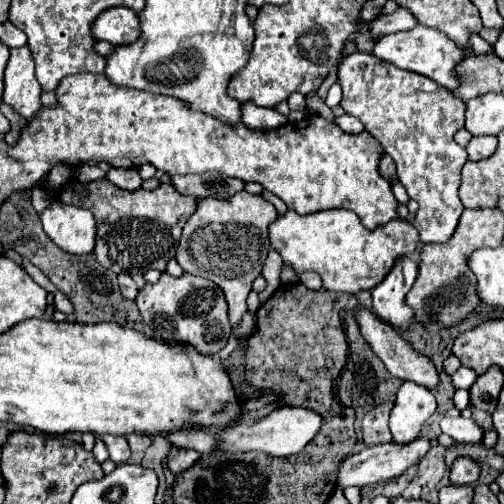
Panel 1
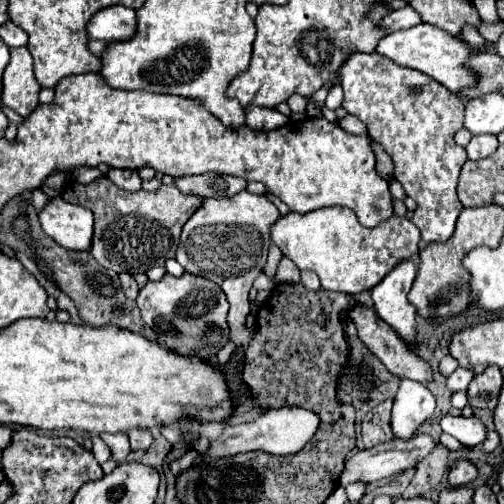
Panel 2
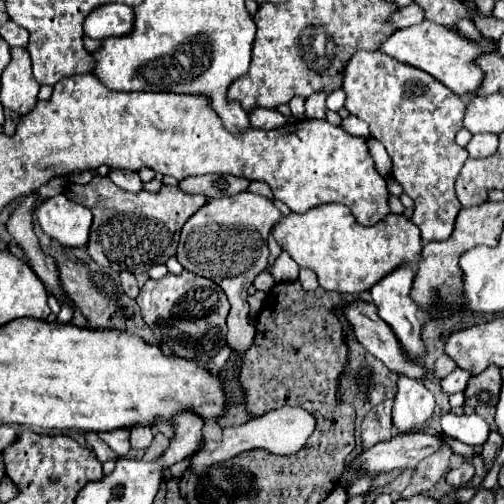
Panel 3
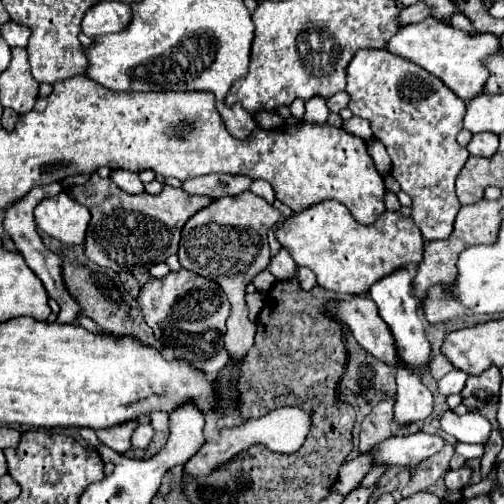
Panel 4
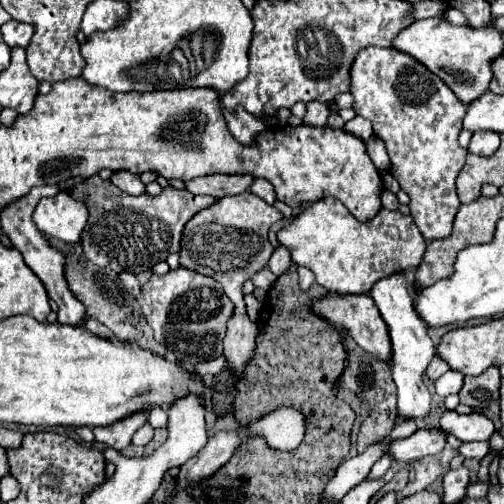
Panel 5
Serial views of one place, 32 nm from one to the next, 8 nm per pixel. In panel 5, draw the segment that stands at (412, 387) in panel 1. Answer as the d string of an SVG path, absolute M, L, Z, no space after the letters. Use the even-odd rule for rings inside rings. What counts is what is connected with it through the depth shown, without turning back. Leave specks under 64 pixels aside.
M402 272L396 276L382 278L372 288L370 296L372 296L374 304L378 306L380 316L386 322L388 332L390 332L390 342L392 342L390 368L392 368L394 384L398 388L398 416L400 418L424 418L430 412L432 396L428 392L428 388L422 384L422 374L426 372L430 360L434 358L434 342L428 338L426 324L414 312L414 298L410 292L408 274Z

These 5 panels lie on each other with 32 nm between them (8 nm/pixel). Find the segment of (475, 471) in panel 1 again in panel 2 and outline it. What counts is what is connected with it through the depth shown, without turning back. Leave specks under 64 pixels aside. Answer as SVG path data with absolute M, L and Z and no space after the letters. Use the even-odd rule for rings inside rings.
M460 460L460 462L448 472L448 484L450 484L452 488L458 488L458 486L464 486L464 484L472 482L476 476L478 476L476 466L474 466L472 462L468 462L468 460Z

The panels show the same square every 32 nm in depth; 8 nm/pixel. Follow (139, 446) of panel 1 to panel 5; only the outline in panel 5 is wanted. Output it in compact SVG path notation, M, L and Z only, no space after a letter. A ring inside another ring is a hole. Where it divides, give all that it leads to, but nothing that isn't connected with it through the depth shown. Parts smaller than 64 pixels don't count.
M144 424L142 428L136 430L134 438L132 438L132 444L136 446L146 446L150 440L152 440L152 434L154 434L154 428L150 424Z

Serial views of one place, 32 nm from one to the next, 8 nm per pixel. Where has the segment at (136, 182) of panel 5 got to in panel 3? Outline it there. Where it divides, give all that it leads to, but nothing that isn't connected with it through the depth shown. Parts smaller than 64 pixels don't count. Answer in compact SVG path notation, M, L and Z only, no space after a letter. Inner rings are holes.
M110 170L110 180L126 190L126 192L140 192L142 190L142 180L138 176L138 172L124 172L124 170Z

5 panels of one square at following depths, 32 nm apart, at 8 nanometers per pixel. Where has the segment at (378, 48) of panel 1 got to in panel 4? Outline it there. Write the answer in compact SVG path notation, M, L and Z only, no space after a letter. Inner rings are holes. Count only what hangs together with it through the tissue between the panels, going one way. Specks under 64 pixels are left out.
M426 18L420 24L400 28L400 32L390 38L386 48L438 76L456 96L468 102L484 92L484 84L488 82L488 68L484 66L484 60L500 52L500 38L492 32L468 34L460 28L444 24L442 20Z

